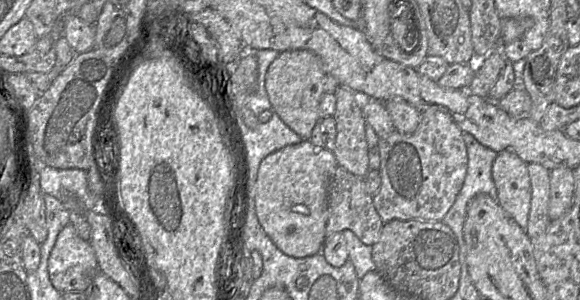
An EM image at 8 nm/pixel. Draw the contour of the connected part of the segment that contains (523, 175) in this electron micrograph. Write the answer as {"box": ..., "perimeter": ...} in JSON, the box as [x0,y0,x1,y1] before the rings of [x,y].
{"box":[491,152,531,229],"perimeter":[[[502,152],[493,162],[491,175],[497,203],[519,227],[525,229],[531,199],[527,163],[514,153]]]}

